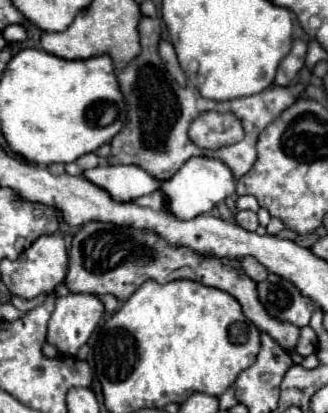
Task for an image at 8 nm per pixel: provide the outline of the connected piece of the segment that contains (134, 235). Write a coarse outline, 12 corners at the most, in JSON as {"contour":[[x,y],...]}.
{"contour":[[86,223],[70,293],[120,301],[148,279],[230,293],[260,331],[296,349],[300,329],[262,309],[240,259],[200,257],[140,229]]}

